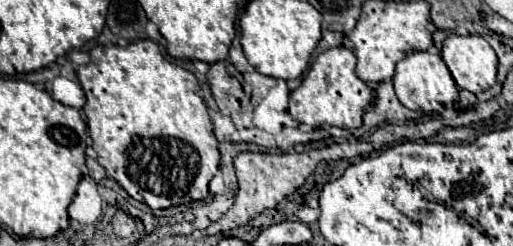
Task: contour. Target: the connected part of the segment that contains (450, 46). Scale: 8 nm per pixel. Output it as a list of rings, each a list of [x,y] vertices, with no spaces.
[[[451,34],[443,42],[443,60],[463,90],[479,94],[497,82],[497,54],[481,36]]]

